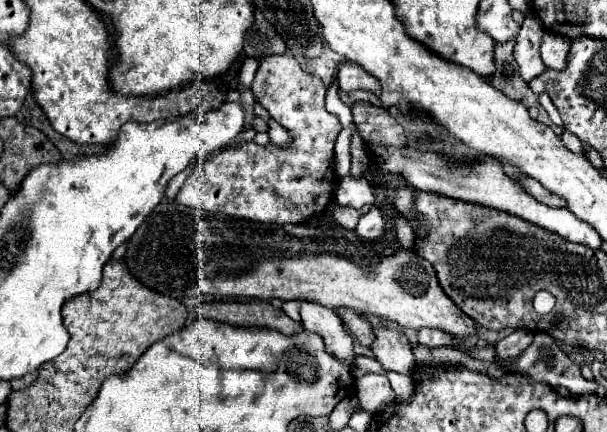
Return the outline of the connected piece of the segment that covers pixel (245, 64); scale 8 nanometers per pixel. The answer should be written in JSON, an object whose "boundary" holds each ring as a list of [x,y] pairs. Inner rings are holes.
{"boundary":[[[246,57],[242,62],[242,69],[240,69],[240,83],[250,87],[252,85],[252,79],[258,71],[260,60],[255,57]]]}

